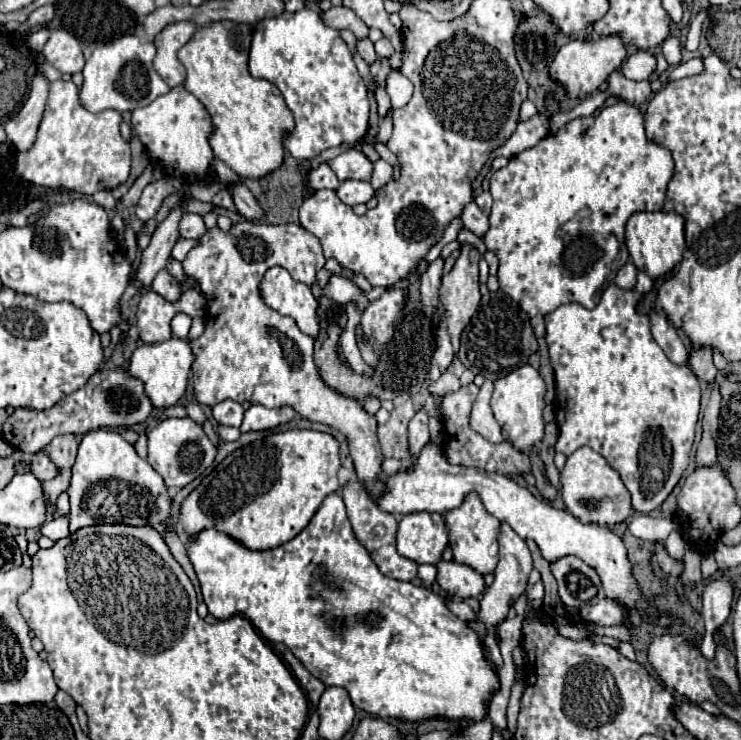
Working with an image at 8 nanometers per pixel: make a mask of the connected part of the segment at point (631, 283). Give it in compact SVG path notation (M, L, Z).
M629 261L625 267L621 267L621 271L615 277L615 285L627 291L635 289L635 277L637 277L637 267Z

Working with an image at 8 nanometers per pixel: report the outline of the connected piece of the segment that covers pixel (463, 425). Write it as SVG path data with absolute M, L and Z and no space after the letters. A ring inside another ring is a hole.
M475 383L461 387L457 393L445 395L443 397L443 411L445 411L445 433L447 433L447 441L445 441L445 457L449 463L453 465L473 465L477 469L485 469L485 471L497 471L501 475L519 475L519 473L527 473L529 471L529 457L525 453L519 453L513 449L513 445L509 443L499 443L493 445L489 441L485 441L477 431L471 429L469 425L469 417L471 417L471 409L475 403L475 397L479 393L479 387Z

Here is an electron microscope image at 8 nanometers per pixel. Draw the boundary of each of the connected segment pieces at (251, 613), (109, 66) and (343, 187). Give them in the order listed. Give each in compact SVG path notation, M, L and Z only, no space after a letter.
M333 493L329 497L325 497L325 501L321 503L319 511L313 515L313 519L309 521L309 525L291 541L275 547L275 549L267 549L267 551L253 551L247 549L243 543L239 543L237 539L229 537L227 533L221 533L219 529L203 529L197 535L189 535L187 537L187 555L193 563L193 569L197 573L197 579L201 583L201 593L203 593L203 601L209 609L209 613L215 619L229 619L233 615L243 615L245 619L249 619L255 629L267 639L267 641L275 641L275 643L285 643L291 653L309 669L309 673L313 673L313 677L317 677L321 683L329 685L337 685L337 687L345 687L351 695L351 701L357 709L363 709L371 715L379 715L381 719L397 719L401 723L421 723L427 719L447 719L447 721L473 721L479 723L485 719L487 715L487 703L493 699L495 691L501 689L501 681L499 681L499 671L497 665L487 657L483 643L479 639L479 635L469 627L467 621L459 619L457 615L453 615L447 607L447 603L441 599L441 595L437 595L431 589L419 587L415 583L407 583L407 581L397 581L391 579L387 575L383 575L377 565L373 563L373 559L369 557L369 551L357 541L351 521L347 517L347 509L343 503L343 497L339 493Z
M121 35L111 43L97 45L83 69L85 81L79 91L81 103L93 113L105 109L123 113L145 107L151 101L155 101L159 95L165 95L169 87L153 69L155 53L157 49L153 43L143 43L135 35Z
M355 179L343 181L337 189L339 199L343 203L347 203L349 207L359 205L359 203L367 203L373 197L373 193L375 193L375 189L371 187L369 181L355 181Z

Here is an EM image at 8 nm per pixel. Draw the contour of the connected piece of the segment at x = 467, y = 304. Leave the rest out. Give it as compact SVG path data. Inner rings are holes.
M463 243L463 245L461 245L461 255L459 255L459 259L455 261L453 269L451 269L447 275L443 275L443 281L441 281L439 295L441 295L441 303L443 303L443 307L445 307L448 332L455 351L455 357L450 367L454 365L458 358L457 355L460 348L461 333L470 323L473 313L477 311L477 307L481 304L479 269L477 269L477 261L479 261L479 257L481 257L481 255L479 255L479 251L477 251L473 245Z

